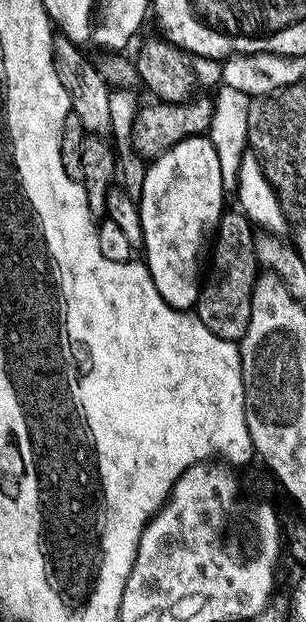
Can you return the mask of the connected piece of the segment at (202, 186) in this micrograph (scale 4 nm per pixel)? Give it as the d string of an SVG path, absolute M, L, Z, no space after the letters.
M193 135L172 145L146 168L143 199L137 205L143 227L143 248L144 254L146 253L144 265L150 270L160 297L164 297L166 304L177 311L185 311L197 304L200 286L198 262L202 259L202 250L205 247L207 250L214 232L218 230L218 222L222 220L222 198L224 192L220 157L216 157L216 149L206 135Z

